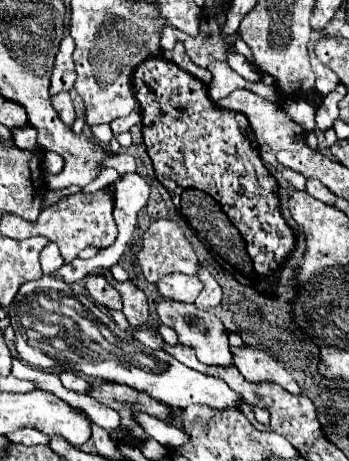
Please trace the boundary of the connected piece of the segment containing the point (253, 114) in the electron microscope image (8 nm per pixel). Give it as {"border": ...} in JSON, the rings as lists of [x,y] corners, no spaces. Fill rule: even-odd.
{"border":[[[237,89],[237,91],[229,93],[227,97],[223,97],[223,99],[219,101],[219,107],[229,109],[229,111],[239,111],[239,113],[243,113],[243,115],[247,117],[251,129],[253,129],[253,135],[255,135],[257,143],[259,143],[259,151],[261,151],[263,163],[265,163],[267,167],[273,167],[273,169],[281,171],[283,177],[285,177],[297,191],[303,191],[303,189],[305,189],[305,177],[303,177],[301,173],[289,169],[289,167],[283,167],[275,157],[275,153],[281,151],[281,149],[301,149],[301,147],[305,145],[305,129],[303,129],[301,125],[297,125],[297,123],[283,111],[283,107],[279,107],[279,105],[275,105],[275,103],[269,103],[269,101],[265,101],[263,97],[259,97],[259,95],[255,95],[255,93],[247,91],[247,89]]]}

